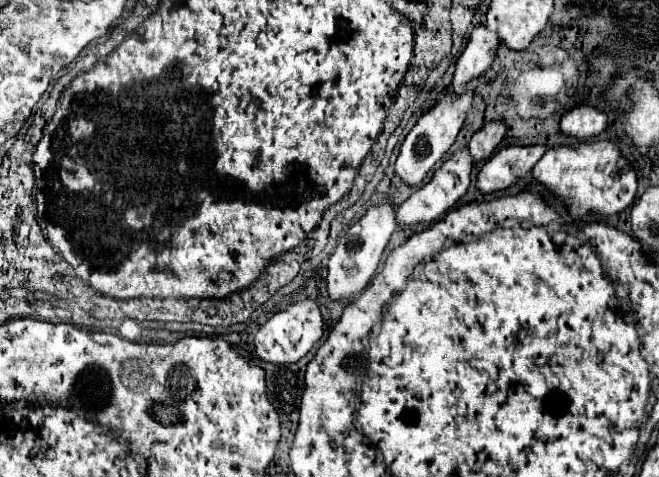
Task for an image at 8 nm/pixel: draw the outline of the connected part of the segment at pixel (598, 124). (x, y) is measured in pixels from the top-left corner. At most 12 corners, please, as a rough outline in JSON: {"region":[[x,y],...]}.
{"region":[[591,105],[561,119],[561,135],[587,141],[607,127],[607,115]]}

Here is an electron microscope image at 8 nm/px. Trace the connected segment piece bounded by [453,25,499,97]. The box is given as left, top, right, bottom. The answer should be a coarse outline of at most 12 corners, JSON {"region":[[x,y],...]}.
{"region":[[475,27],[453,77],[463,95],[495,61],[499,39]]}

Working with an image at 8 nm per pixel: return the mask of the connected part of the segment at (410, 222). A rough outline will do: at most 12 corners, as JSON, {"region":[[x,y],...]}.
{"region":[[467,149],[395,209],[399,231],[433,223],[471,183]]}

